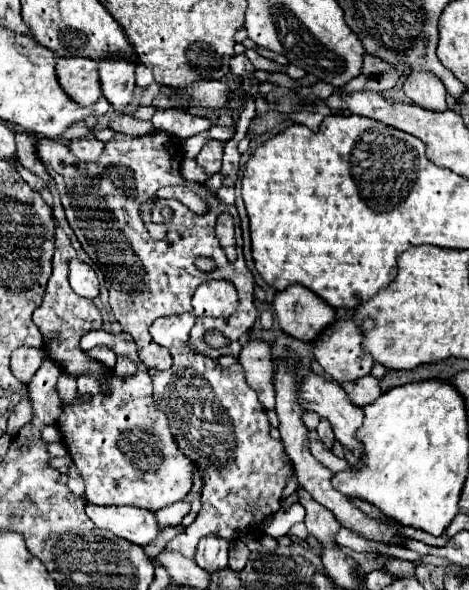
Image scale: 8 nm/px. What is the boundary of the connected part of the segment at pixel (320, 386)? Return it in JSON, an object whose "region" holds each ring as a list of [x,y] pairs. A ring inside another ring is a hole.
{"region":[[[310,372],[298,386],[298,400],[304,410],[312,410],[322,420],[328,420],[336,440],[342,442],[352,454],[358,454],[358,442],[354,442],[354,430],[358,430],[358,424],[362,424],[362,408],[358,408],[350,402],[350,398],[346,396],[346,392],[342,390],[342,386],[336,380]]]}

